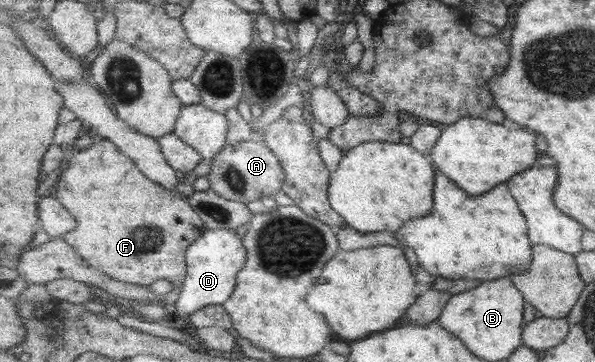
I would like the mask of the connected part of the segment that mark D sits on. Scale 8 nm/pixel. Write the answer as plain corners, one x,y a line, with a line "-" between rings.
229,228
207,229
188,248
186,279
182,284
178,301
171,306
175,315
189,317
202,308
224,305
230,299
237,286
238,275
243,271
247,261
247,248
243,239
233,231

